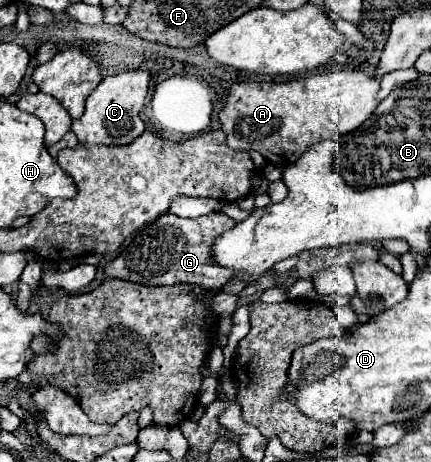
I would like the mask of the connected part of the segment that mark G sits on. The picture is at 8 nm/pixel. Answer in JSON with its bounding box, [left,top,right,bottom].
[104,211,236,291]

